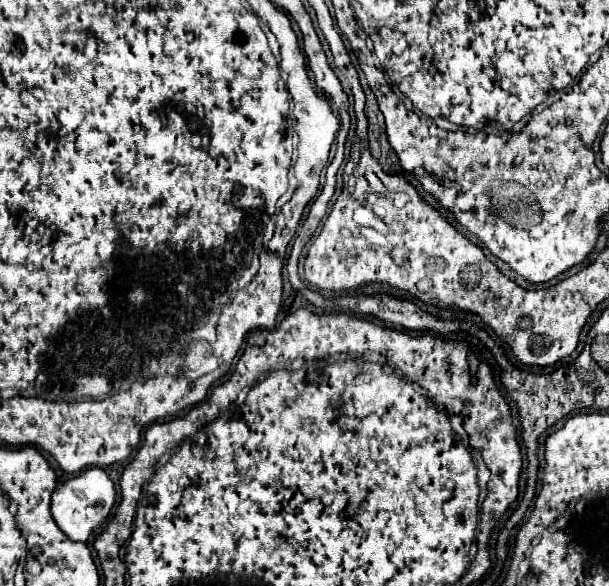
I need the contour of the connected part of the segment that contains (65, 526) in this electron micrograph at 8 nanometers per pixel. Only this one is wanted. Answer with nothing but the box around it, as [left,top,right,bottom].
[51,467,115,541]

